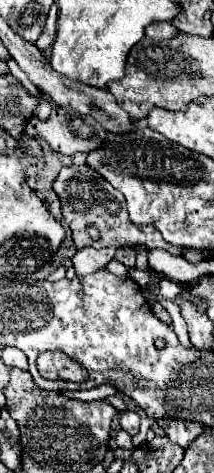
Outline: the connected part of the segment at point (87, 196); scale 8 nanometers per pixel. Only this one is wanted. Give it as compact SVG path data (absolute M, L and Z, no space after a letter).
M82 163L82 165L62 167L58 179L54 181L54 191L58 193L58 197L62 201L64 221L68 223L68 227L72 231L74 245L78 249L82 249L82 247L102 249L102 247L108 247L108 245L112 245L112 247L146 245L148 249L164 249L172 255L182 255L182 249L168 245L160 237L160 231L156 227L134 225L128 217L124 195L120 191L116 191L114 187L110 187L108 181L104 181L96 171L88 169L88 165Z

